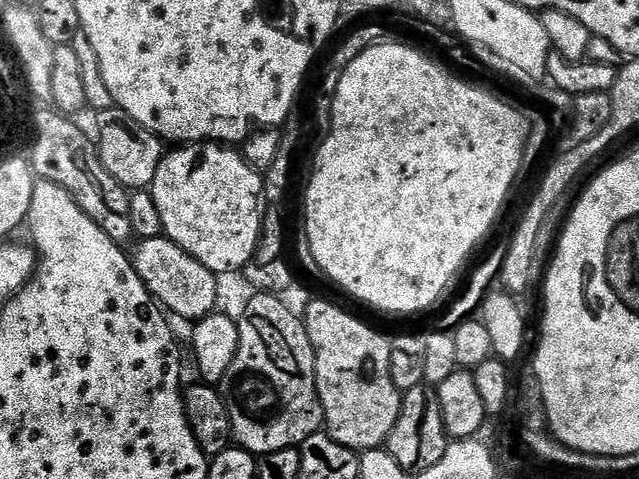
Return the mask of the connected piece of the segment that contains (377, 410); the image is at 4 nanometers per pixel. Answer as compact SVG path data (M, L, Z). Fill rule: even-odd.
M314 300L304 312L306 333L314 351L314 381L318 387L318 401L322 403L322 419L325 431L345 448L353 448L361 454L378 450L389 440L392 430L402 413L403 393L394 384L390 373L391 341L386 341L374 328L357 320L330 300Z

